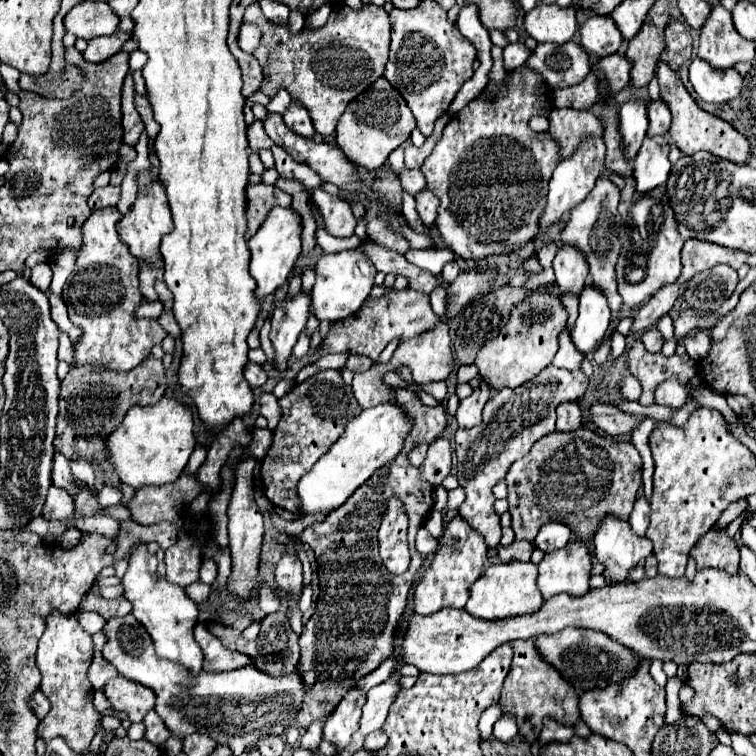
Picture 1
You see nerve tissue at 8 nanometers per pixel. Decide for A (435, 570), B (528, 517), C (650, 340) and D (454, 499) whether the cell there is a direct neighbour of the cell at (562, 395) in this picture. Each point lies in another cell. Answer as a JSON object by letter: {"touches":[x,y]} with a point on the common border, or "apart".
{"A":{"touches":[475,529]},"B":{"touches":[528,452]},"C":"apart","D":{"touches":[464,498]}}

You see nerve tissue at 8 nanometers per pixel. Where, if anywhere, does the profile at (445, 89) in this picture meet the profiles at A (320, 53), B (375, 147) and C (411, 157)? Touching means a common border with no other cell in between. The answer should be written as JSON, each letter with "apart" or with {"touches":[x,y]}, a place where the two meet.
{"A":{"touches":[389,44]},"B":{"touches":[403,98]},"C":{"touches":[435,123]}}

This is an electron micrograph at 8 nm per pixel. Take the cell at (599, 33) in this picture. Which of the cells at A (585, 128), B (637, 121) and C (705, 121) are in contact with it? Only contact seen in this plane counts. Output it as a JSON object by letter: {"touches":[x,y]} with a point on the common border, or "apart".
{"A":"apart","B":"apart","C":"apart"}

